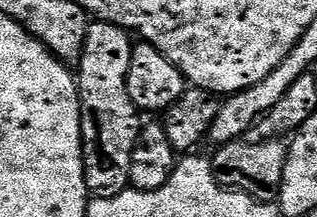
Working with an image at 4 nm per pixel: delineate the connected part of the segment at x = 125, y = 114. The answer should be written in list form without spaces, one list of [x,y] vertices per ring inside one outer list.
[[[90,21],[81,60],[75,66],[77,91],[81,97],[85,183],[93,198],[114,198],[130,189],[131,152],[143,125],[142,115],[127,92],[127,68],[131,68],[134,45],[130,31],[122,26],[113,22]]]

